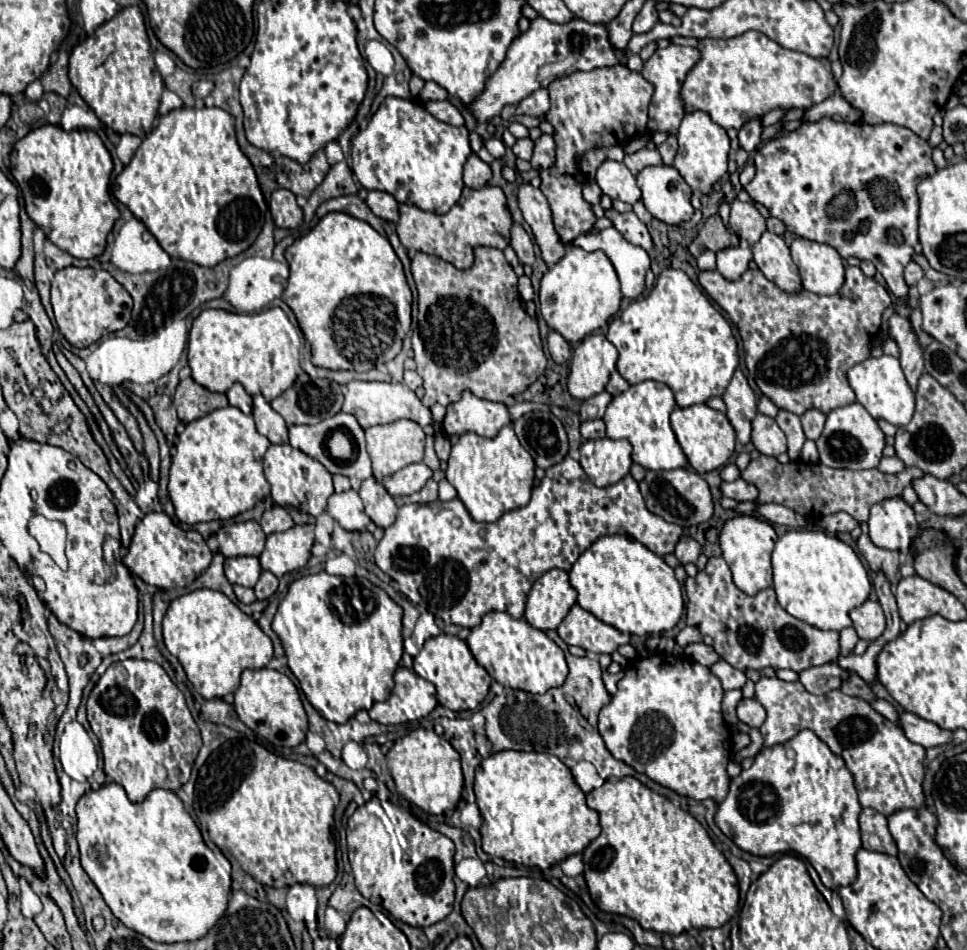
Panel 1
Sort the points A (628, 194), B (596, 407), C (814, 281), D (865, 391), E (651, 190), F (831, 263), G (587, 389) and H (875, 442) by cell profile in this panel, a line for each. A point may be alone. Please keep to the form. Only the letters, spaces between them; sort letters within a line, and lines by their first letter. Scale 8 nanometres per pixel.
A
B
C F
D
E
G
H

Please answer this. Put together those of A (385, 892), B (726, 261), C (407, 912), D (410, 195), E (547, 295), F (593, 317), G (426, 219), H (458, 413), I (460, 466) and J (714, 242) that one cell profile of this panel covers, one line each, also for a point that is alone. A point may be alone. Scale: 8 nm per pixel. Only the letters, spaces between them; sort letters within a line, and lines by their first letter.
A C
B
D
E F
G
H
I
J

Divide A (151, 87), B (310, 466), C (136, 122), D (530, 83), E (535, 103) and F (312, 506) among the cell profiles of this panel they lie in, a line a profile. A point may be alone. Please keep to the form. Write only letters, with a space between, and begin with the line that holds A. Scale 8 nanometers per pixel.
A C
B F
D
E

